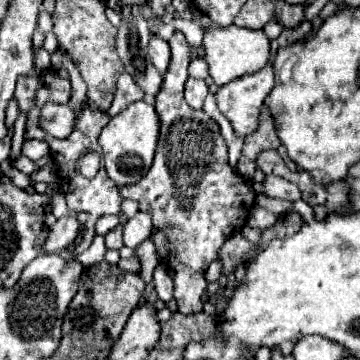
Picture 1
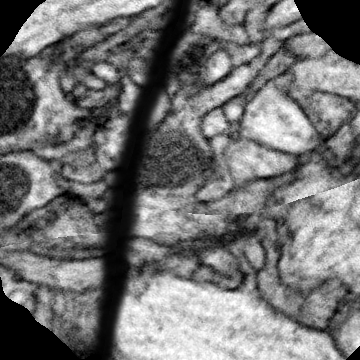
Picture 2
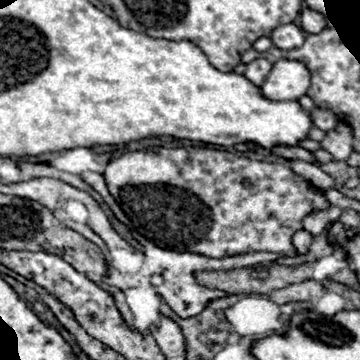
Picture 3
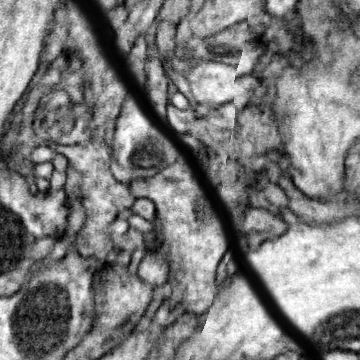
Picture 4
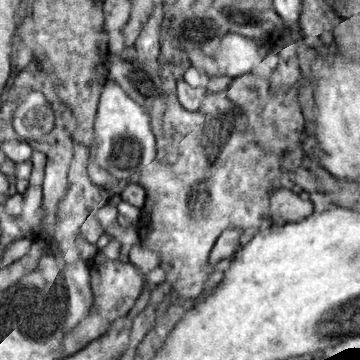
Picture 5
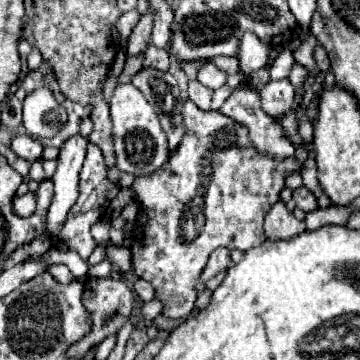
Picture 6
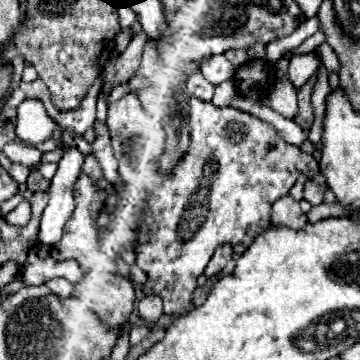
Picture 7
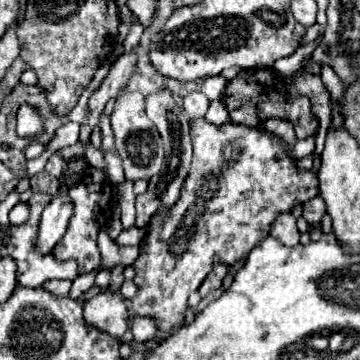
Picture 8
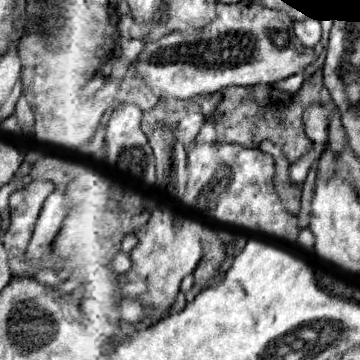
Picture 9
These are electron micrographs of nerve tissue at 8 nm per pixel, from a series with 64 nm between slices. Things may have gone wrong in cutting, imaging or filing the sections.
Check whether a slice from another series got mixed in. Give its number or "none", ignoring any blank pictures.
3

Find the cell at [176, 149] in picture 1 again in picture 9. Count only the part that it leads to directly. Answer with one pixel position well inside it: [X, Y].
[231, 200]

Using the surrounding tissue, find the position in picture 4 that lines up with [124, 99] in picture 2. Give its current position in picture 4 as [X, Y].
[74, 162]

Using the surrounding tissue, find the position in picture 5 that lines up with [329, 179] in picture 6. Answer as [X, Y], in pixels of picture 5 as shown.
[336, 162]

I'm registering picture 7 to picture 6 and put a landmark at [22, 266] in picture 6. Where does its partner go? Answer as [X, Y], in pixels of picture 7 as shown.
[19, 274]

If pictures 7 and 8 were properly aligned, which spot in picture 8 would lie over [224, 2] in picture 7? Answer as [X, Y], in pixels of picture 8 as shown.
[222, 18]

